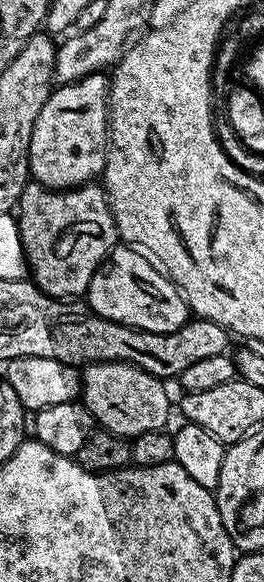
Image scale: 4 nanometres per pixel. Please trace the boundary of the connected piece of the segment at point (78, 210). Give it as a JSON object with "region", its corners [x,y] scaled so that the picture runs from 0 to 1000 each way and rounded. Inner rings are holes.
{"region":[[[356,311],[277,325],[193,325],[117,313],[68,342],[61,375],[121,483],[216,514],[322,509],[364,462],[451,416],[413,340]]]}

